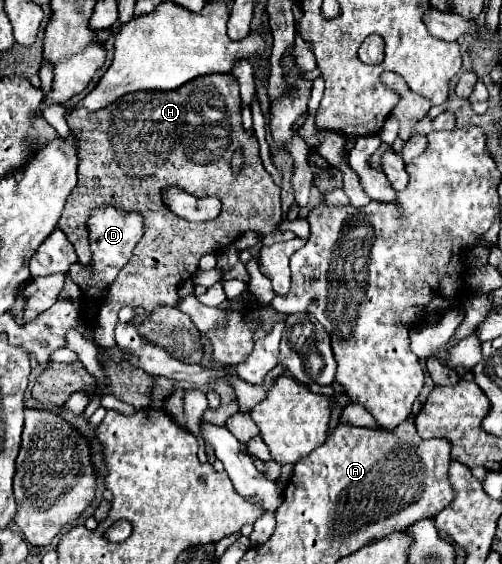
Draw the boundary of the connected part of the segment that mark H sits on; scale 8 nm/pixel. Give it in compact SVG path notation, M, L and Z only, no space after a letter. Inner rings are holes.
M206 75L206 77L198 77L198 79L194 79L194 81L182 85L182 87L178 87L178 89L174 89L174 91L134 91L134 93L122 95L118 101L114 101L112 105L108 105L108 107L104 107L104 109L100 109L100 111L96 111L96 113L90 113L90 119L96 119L96 129L74 129L74 131L80 131L78 185L72 189L68 201L66 201L66 207L64 207L64 211L62 211L62 217L60 217L60 221L58 221L58 227L64 231L64 235L68 237L68 241L74 245L74 251L76 251L76 255L78 255L78 261L80 261L82 265L88 265L88 263L90 263L90 245L88 245L88 233L86 233L86 217L90 217L90 213L92 213L94 209L106 207L106 205L114 205L114 207L118 207L118 209L122 207L124 213L128 213L128 211L142 213L142 217L144 217L144 221L146 221L146 233L144 233L142 241L136 245L132 261L126 263L126 265L122 267L120 275L118 275L116 281L114 281L114 287L108 289L108 293L110 293L110 295L108 295L108 303L106 303L106 305L100 309L100 313L98 313L98 319L96 319L96 325L94 325L94 341L96 341L100 347L110 347L110 345L114 345L114 341L110 341L110 339L114 337L116 313L118 313L124 305L134 305L134 307L140 307L140 309L142 309L142 313L136 317L136 323L138 323L138 325L140 325L140 321L148 319L150 313L152 313L158 305L174 307L174 305L178 303L178 299L180 299L180 297L178 297L178 285L180 285L180 281L186 281L186 279L190 279L190 277L196 273L200 257L206 255L206 253L216 253L216 251L226 249L226 247L232 245L232 243L238 239L238 235L242 235L244 231L260 231L260 233L264 233L264 235L266 235L266 245L274 245L276 241L290 239L290 231L280 231L280 229L276 229L276 225L282 221L280 189L274 185L272 177L270 177L270 175L266 173L266 169L262 167L262 161L260 161L260 155L258 155L258 141L256 141L256 137L250 137L250 135L244 131L244 127L242 127L240 87L238 87L238 81L236 81L234 75ZM238 147L242 147L242 151L248 155L248 175L242 173L242 175L234 177L234 173L230 173L230 153L234 153L234 149L238 149ZM168 185L178 185L180 189L184 189L186 193L190 193L190 195L194 195L194 197L214 195L214 197L222 199L224 209L222 209L220 217L214 219L214 221L204 221L204 223L188 223L188 221L176 217L176 215L162 203L162 199L160 199L162 189L168 187Z

